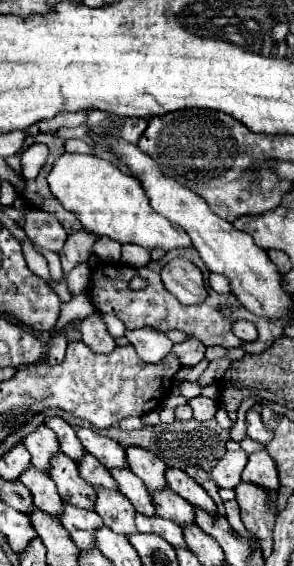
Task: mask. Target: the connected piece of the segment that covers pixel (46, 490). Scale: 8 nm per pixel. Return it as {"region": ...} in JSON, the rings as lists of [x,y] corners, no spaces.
{"region":[[[28,466],[24,474],[20,474],[20,482],[30,490],[34,504],[46,510],[48,514],[58,516],[62,510],[62,500],[56,492],[56,484],[50,480],[50,474],[44,470],[36,470],[36,466]]]}

